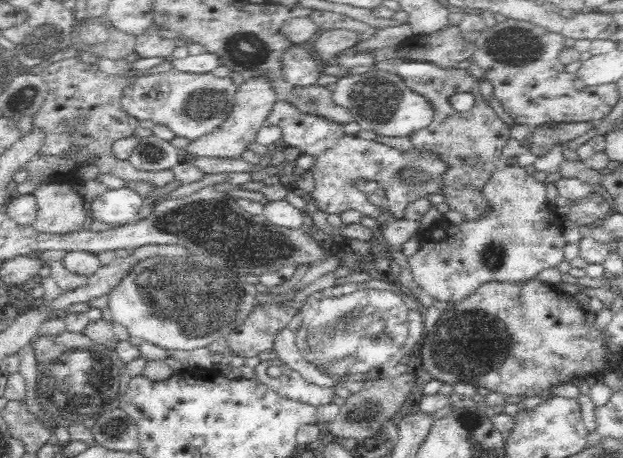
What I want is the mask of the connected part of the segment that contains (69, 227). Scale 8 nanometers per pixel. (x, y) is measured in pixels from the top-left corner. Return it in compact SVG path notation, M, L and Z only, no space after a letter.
M42 182L34 191L37 201L37 218L31 223L31 228L40 234L68 235L84 229L88 210L84 207L85 201L76 191L67 184L53 185Z

